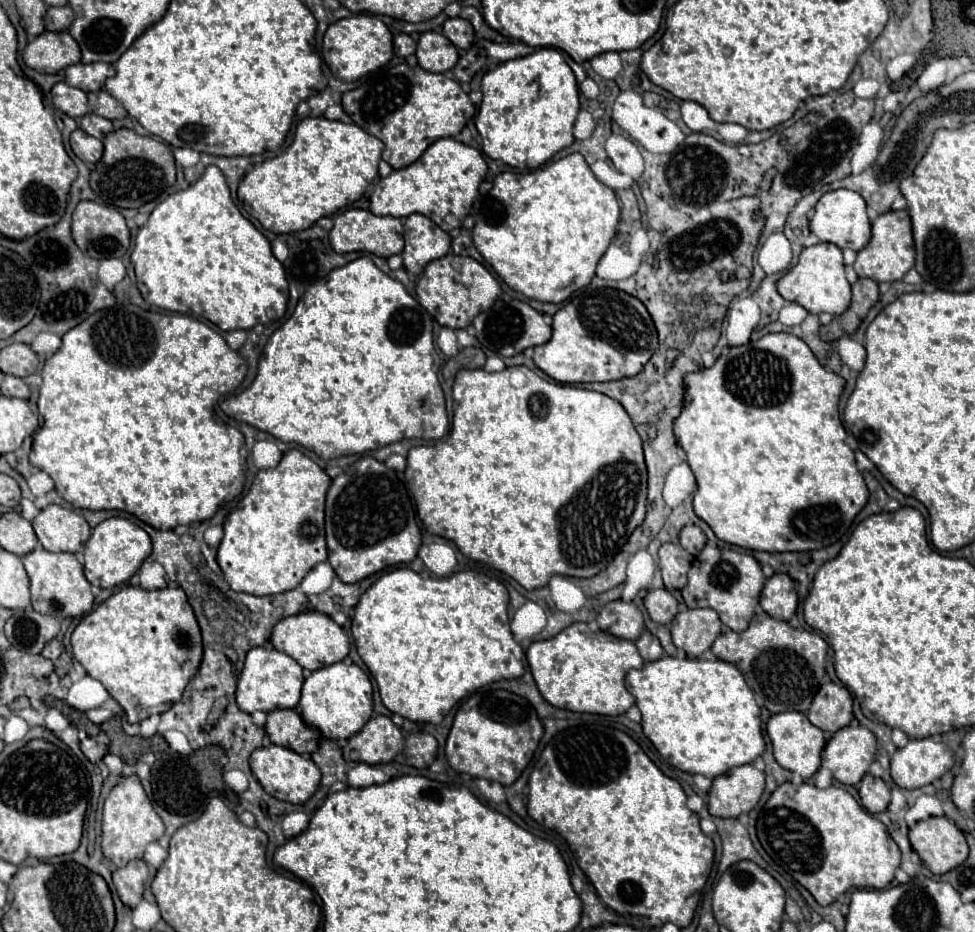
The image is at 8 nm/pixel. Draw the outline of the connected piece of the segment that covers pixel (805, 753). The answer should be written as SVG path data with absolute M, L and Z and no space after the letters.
M802 712L774 714L766 724L766 732L774 746L774 758L782 768L790 772L798 772L802 778L810 778L820 768L820 754L824 750L826 738L824 732L806 718L806 714Z

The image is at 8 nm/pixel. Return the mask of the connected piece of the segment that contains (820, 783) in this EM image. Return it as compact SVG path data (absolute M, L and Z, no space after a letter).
M820 768L820 770L816 772L816 776L814 776L814 784L816 784L818 788L828 788L832 782L834 782L834 778L832 778L832 772L830 772L828 768Z

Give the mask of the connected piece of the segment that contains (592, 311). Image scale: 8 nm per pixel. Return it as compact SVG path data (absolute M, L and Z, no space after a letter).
M614 288L578 290L552 318L552 338L534 348L534 364L562 384L610 382L636 376L658 350L658 334L646 306Z

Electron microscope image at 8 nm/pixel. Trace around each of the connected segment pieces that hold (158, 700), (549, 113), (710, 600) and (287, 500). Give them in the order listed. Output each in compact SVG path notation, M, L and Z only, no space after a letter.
M124 586L80 620L72 632L70 646L72 656L92 678L98 678L106 690L110 690L110 696L124 708L130 724L138 724L152 714L170 710L170 706L182 698L184 688L190 678L198 674L198 666L202 662L200 626L182 588L162 588L150 592L140 586Z
M540 48L524 58L508 60L498 68L490 70L482 78L482 104L476 116L476 128L482 136L482 150L494 160L502 160L508 166L520 170L534 170L546 164L556 152L574 142L572 128L580 110L578 102L578 82L572 68L566 64L556 48Z
M708 544L696 556L696 560L690 568L688 584L682 590L682 598L688 608L716 610L724 626L728 626L734 632L742 632L742 630L746 630L746 626L750 624L750 620L754 616L764 582L766 582L766 576L762 574L762 568L754 556Z
M299 449L288 450L276 468L260 470L256 474L250 492L240 500L240 508L226 518L224 538L218 546L216 560L232 590L254 596L288 592L296 588L316 564L328 558L324 540L324 500L330 482L332 478Z

